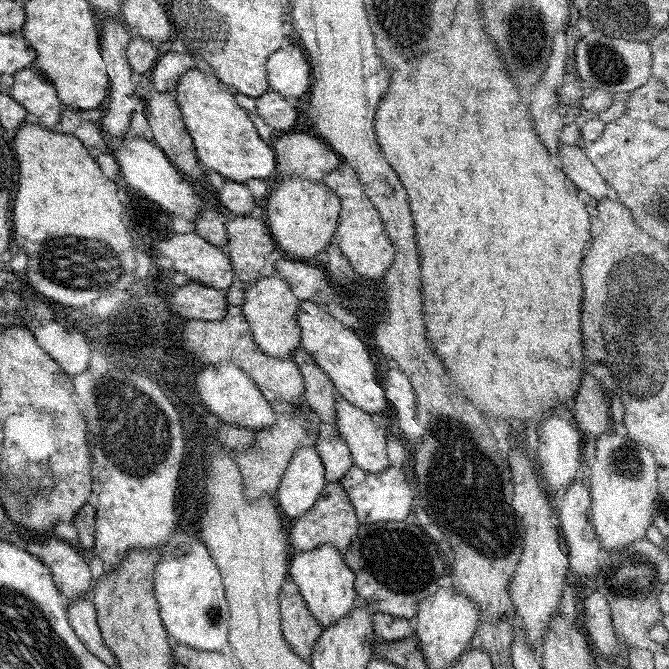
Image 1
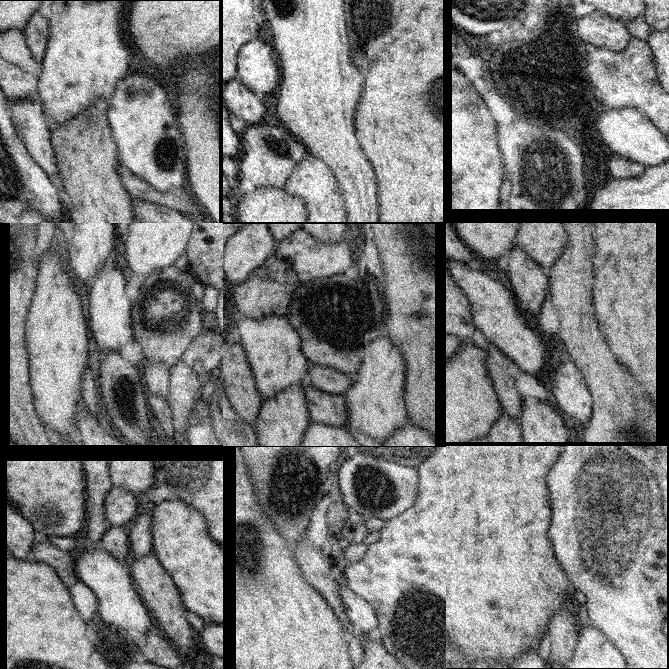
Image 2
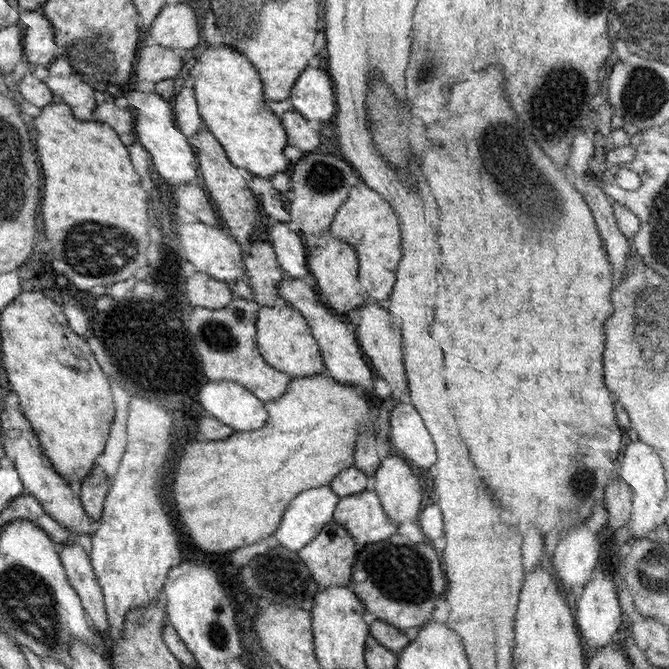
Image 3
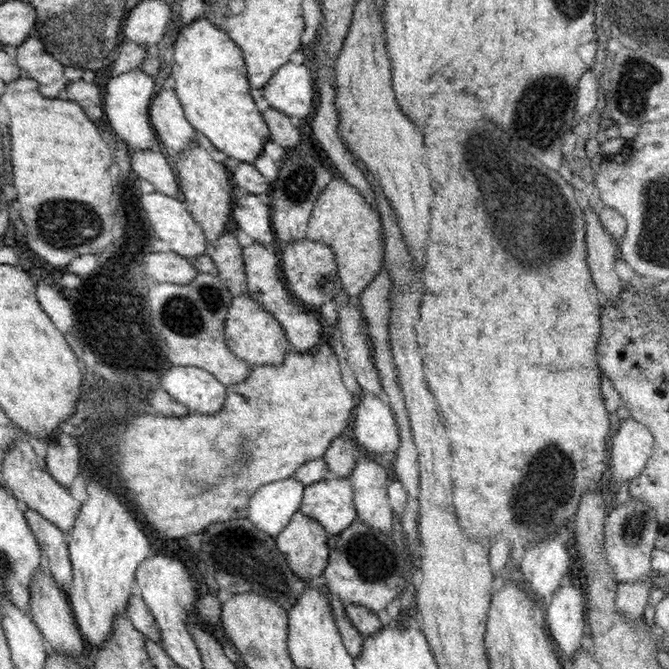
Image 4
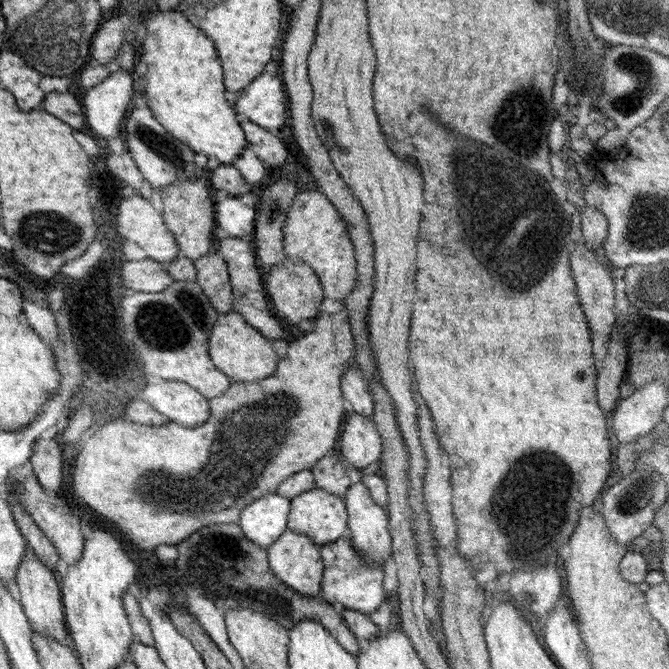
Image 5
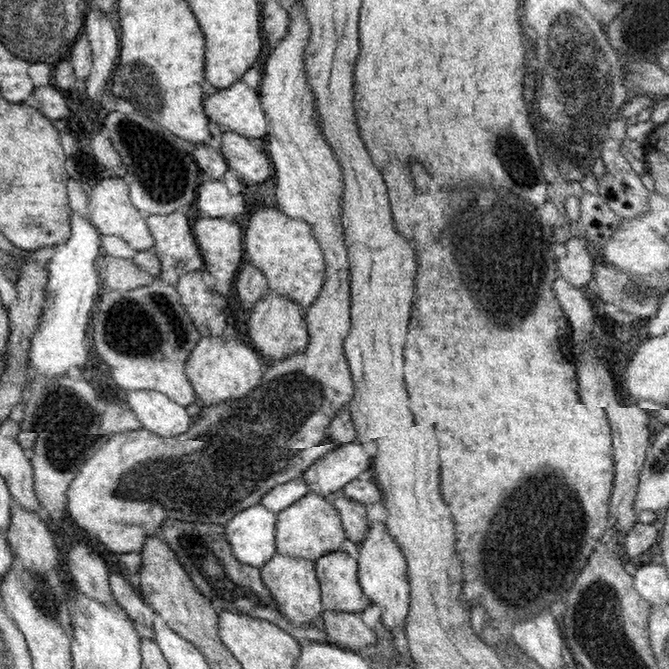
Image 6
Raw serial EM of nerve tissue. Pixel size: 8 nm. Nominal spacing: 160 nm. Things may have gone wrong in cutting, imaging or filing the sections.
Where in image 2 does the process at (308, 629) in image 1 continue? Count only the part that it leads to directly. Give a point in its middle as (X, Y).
(230, 359)

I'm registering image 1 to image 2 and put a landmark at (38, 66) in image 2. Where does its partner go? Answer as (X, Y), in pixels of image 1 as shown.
(81, 539)

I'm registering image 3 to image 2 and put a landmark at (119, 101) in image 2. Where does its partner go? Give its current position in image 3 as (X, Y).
(180, 574)

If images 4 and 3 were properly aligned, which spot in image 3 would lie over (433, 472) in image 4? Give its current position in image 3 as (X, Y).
(457, 491)

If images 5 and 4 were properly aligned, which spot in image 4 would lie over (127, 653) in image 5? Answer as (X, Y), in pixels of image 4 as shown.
(124, 641)

